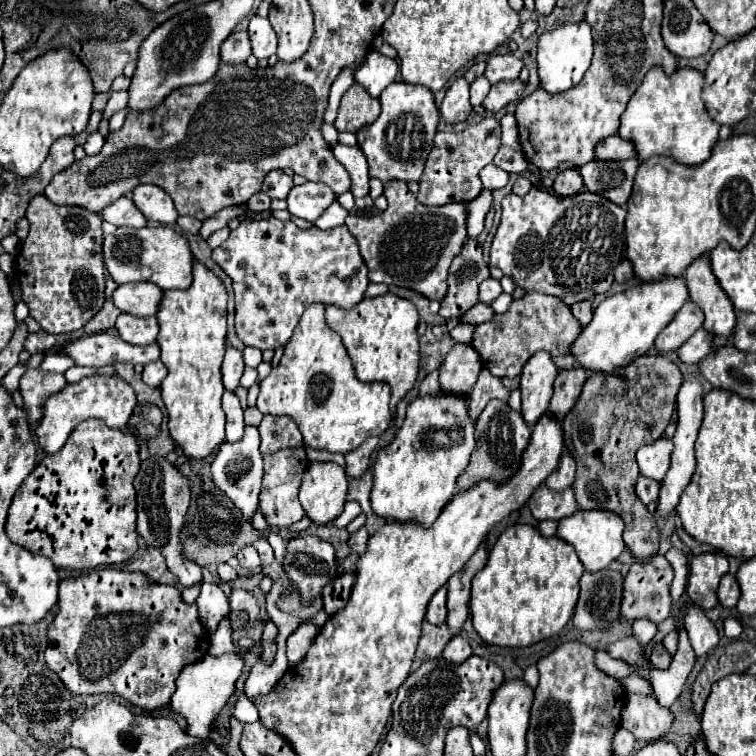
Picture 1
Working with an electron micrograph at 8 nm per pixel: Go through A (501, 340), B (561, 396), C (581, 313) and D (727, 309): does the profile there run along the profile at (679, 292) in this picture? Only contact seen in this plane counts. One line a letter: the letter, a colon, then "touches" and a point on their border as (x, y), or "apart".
A: touches (570, 347)
B: touches (585, 368)
C: touches (590, 319)
D: touches (686, 287)

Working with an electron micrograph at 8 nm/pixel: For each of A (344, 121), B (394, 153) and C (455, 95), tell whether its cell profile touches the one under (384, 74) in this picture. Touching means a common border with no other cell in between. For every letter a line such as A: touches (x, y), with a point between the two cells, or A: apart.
A: touches (366, 90)
B: touches (385, 88)
C: apart

